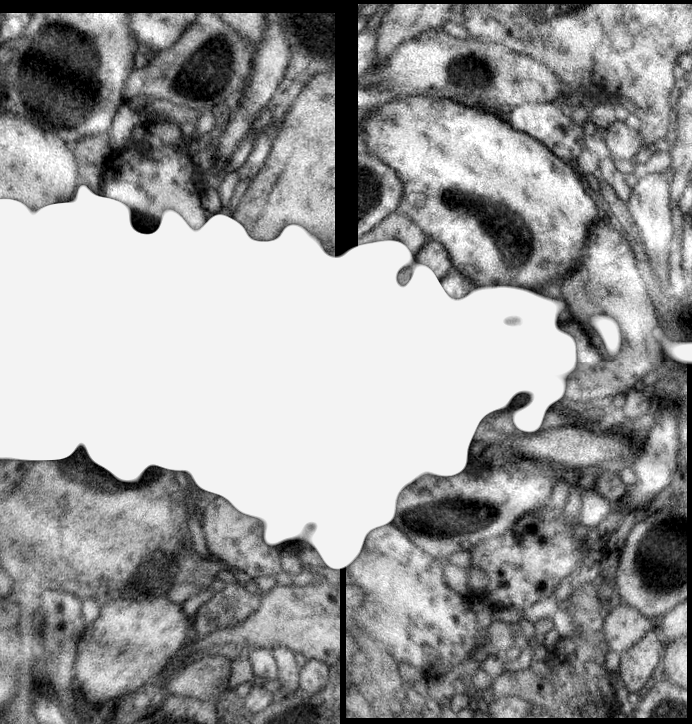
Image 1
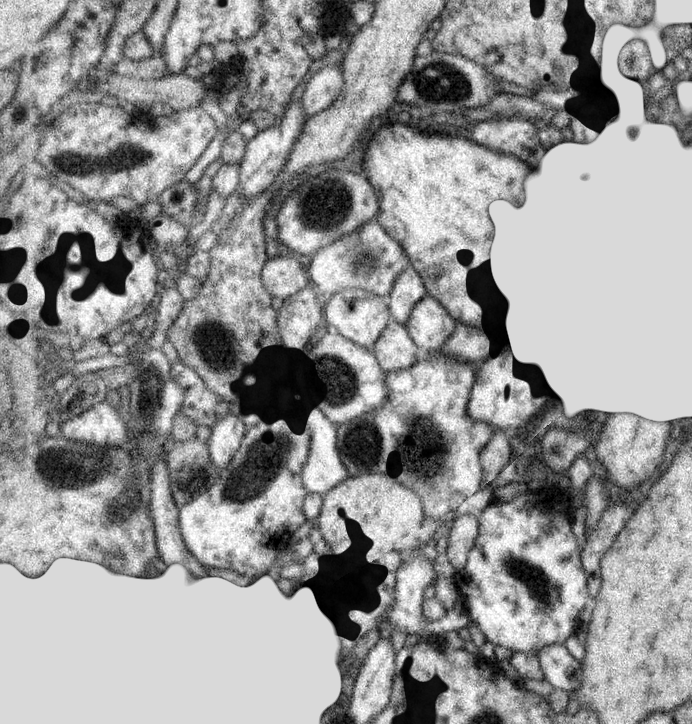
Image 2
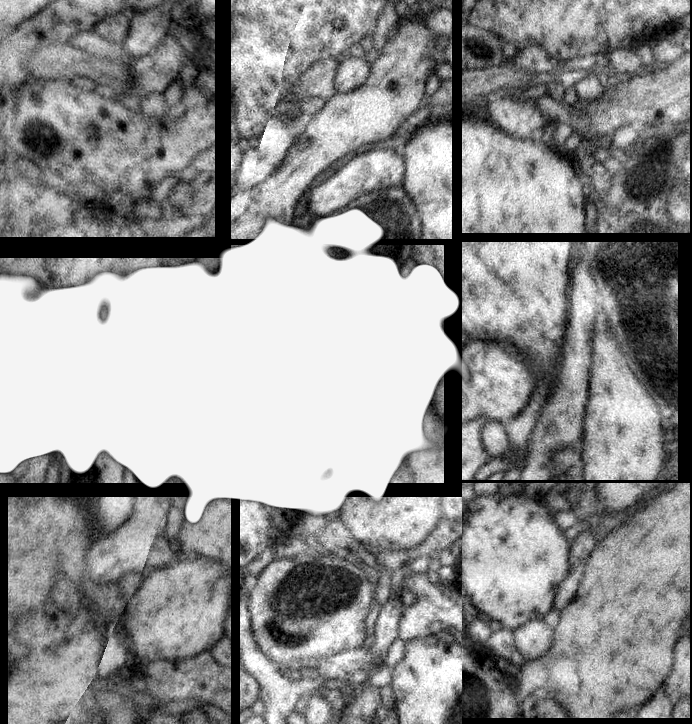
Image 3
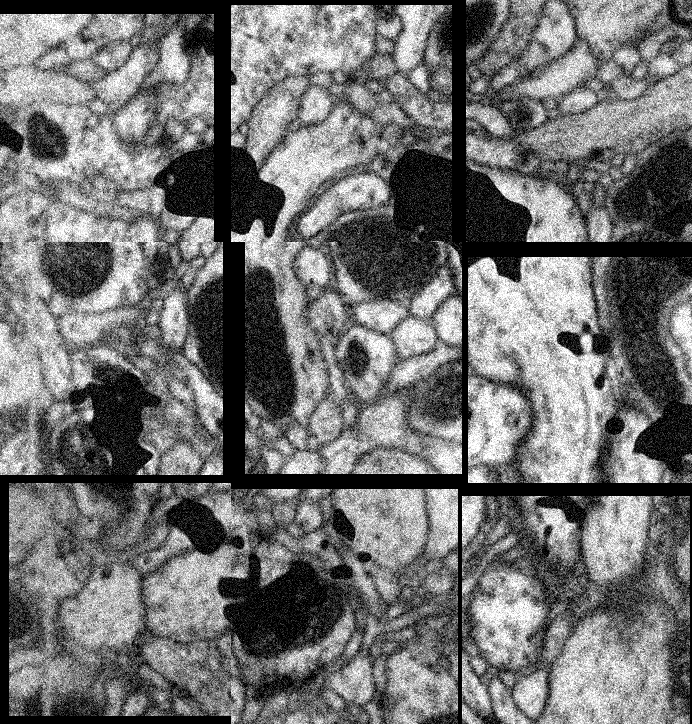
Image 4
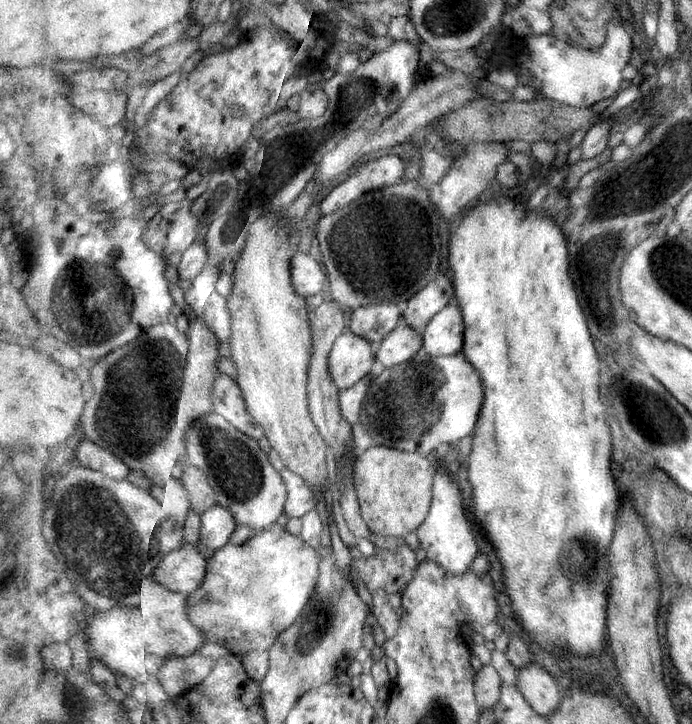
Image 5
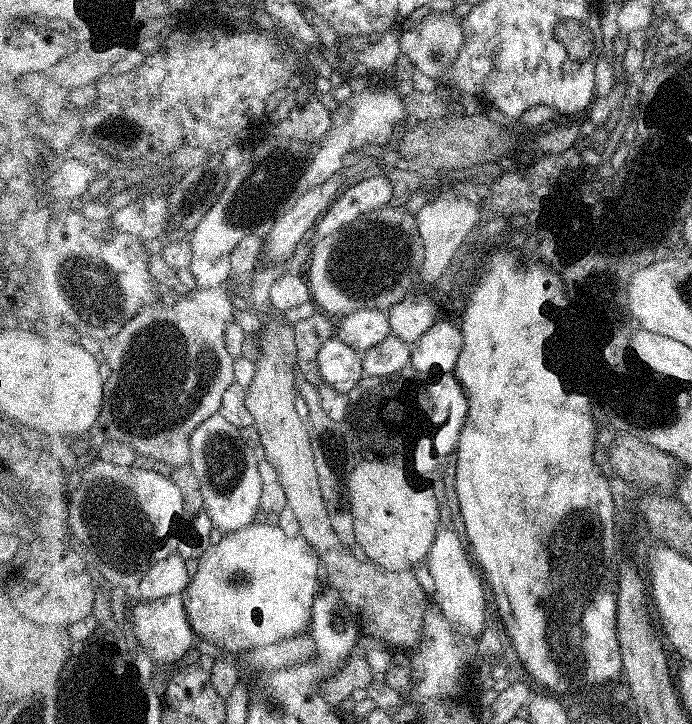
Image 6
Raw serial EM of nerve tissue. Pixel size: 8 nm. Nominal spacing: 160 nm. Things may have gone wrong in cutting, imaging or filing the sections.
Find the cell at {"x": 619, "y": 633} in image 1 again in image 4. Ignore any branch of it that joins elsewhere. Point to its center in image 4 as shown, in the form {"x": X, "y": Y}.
{"x": 313, "y": 266}

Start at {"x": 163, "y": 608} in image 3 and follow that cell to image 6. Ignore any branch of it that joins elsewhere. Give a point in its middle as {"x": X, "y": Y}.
{"x": 248, "y": 589}

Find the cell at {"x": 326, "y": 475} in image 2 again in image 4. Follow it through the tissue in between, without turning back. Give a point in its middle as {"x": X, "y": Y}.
{"x": 304, "y": 467}

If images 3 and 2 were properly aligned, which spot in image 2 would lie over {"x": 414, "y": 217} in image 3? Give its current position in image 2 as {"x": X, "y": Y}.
{"x": 402, "y": 242}

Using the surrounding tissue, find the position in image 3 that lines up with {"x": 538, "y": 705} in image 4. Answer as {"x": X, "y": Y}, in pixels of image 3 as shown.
{"x": 534, "y": 654}

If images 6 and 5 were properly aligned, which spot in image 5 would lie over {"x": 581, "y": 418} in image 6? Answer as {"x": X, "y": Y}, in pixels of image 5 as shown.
{"x": 583, "y": 425}

